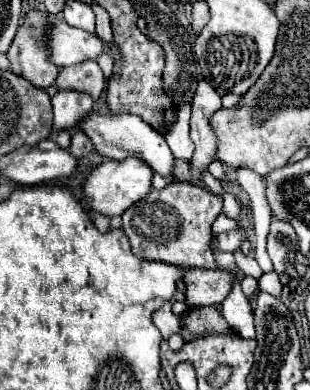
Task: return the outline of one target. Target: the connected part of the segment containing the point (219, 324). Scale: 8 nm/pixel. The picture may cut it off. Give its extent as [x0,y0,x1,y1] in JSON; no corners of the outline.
[180,308,230,341]

